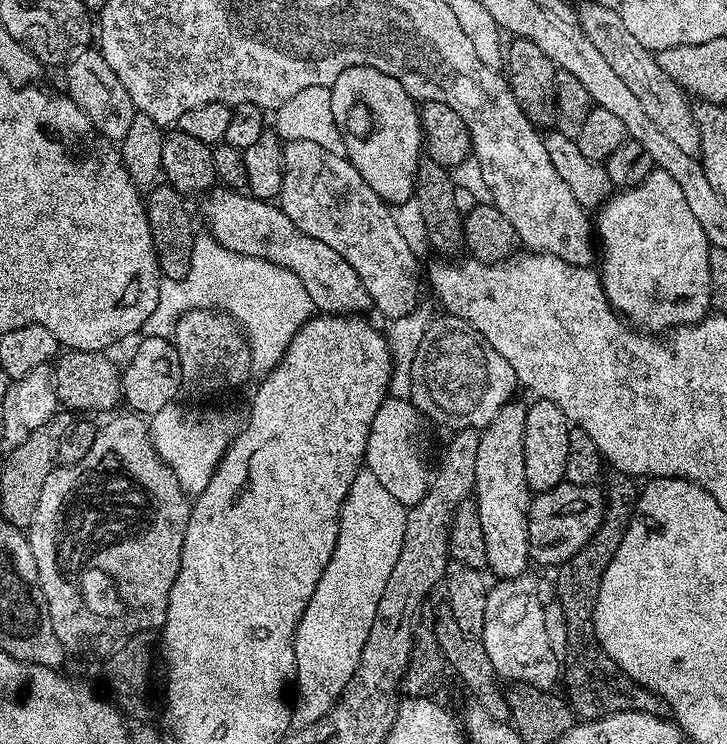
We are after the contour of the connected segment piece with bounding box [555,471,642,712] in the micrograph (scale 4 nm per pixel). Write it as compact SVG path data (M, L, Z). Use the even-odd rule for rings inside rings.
M613 471L606 487L606 507L604 517L598 530L570 558L559 565L556 572L556 600L560 603L560 616L564 619L564 652L562 648L562 684L568 687L567 700L576 700L576 704L588 704L588 708L613 708L615 712L632 710L637 707L636 699L642 695L639 684L635 684L627 674L619 668L602 650L596 637L596 627L592 615L596 609L598 590L602 582L602 574L606 574L606 566L614 558L618 546L622 542L622 534L626 534L626 526L636 507L638 484L633 477ZM604 696L604 700L600 700Z

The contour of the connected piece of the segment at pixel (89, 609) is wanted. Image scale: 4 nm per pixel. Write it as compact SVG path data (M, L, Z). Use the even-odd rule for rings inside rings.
M139 414L127 415L116 416L113 420L106 421L104 425L102 423L99 425L94 438L94 446L90 446L90 451L86 453L86 458L82 458L82 462L53 467L46 482L42 482L34 518L26 529L28 545L34 554L34 562L38 570L40 595L50 614L50 626L54 626L54 634L58 634L58 642L62 642L64 651L69 657L106 658L115 648L135 638L138 633L163 629L170 590L174 586L174 578L178 578L178 570L182 562L182 542L192 513L190 497L178 486L178 480L174 478L174 474L160 461L160 456L152 445L152 433L145 417Z

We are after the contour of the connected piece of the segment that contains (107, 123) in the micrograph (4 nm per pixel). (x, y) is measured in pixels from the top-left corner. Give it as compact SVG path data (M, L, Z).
M81 50L67 61L68 88L67 95L86 114L93 129L107 140L119 142L123 140L126 130L130 130L130 122L134 122L137 110L130 94L126 94L126 86L118 82L118 74L110 70L110 62L96 50Z

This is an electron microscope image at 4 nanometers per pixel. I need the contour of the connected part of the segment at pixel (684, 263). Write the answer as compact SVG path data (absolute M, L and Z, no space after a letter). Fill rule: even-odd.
M656 168L638 186L613 195L598 215L594 228L598 233L600 285L608 303L629 325L645 324L649 333L660 334L663 328L697 324L709 315L710 245L678 182L666 170Z

